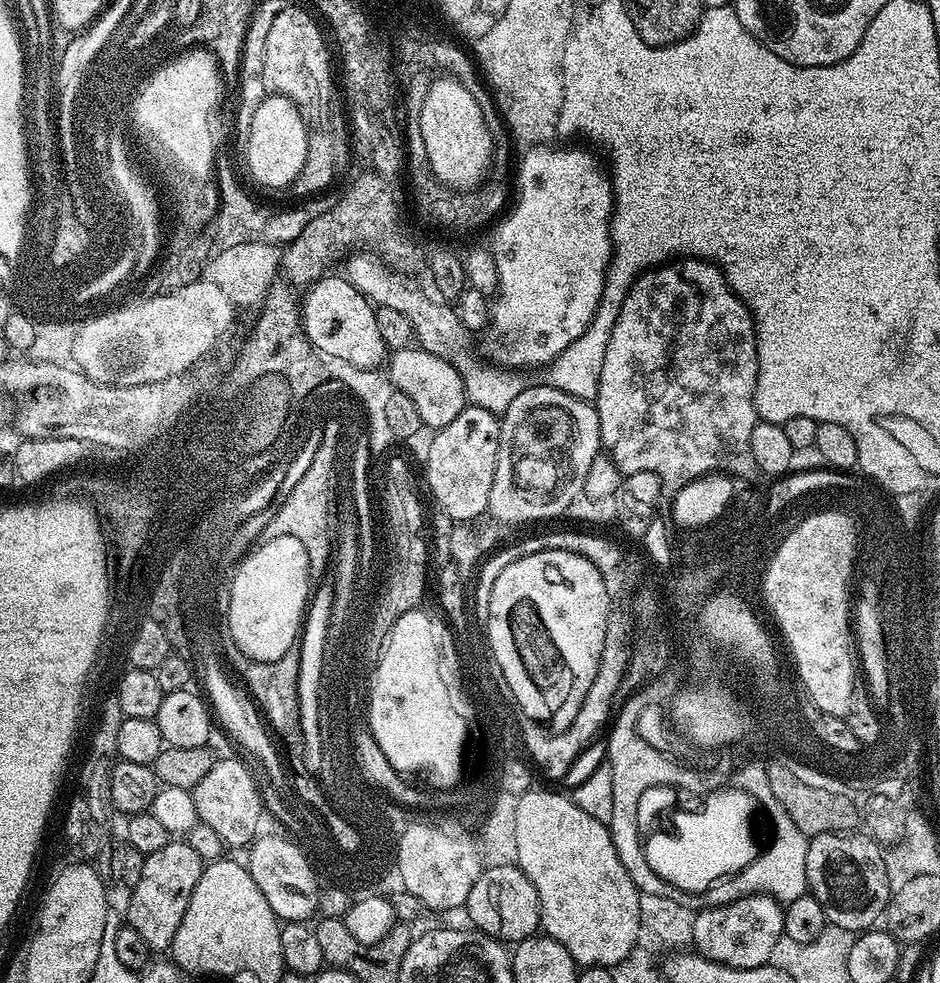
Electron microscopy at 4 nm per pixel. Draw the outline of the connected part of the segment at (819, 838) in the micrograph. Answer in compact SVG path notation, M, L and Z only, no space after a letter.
M818 834L811 837L806 850L806 878L810 894L820 903L829 925L853 934L871 929L876 919L885 915L893 890L888 885L885 862L879 844L863 834Z

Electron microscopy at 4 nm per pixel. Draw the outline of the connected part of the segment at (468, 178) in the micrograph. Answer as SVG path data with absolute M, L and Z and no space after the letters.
M433 79L422 102L422 138L426 142L426 158L444 184L451 188L471 190L485 179L492 163L492 136L482 110L462 82L440 84Z

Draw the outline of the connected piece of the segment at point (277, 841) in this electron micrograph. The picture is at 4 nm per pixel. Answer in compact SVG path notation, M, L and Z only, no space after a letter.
M281 834L282 836L264 835L257 835L247 849L247 870L254 878L254 882L258 882L258 890L262 890L266 902L270 902L270 910L274 910L277 920L307 921L308 915L316 912L316 903L320 897L321 885L316 884L317 870L295 839L287 840L288 836L284 834Z

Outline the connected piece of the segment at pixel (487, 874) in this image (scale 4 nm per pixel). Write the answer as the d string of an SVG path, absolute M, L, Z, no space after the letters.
M515 863L494 864L481 871L478 882L474 882L474 890L470 890L467 912L472 919L469 920L471 927L508 946L515 946L526 937L537 935L540 928L538 890L534 890L534 882L530 882L530 878L526 878L524 871Z

